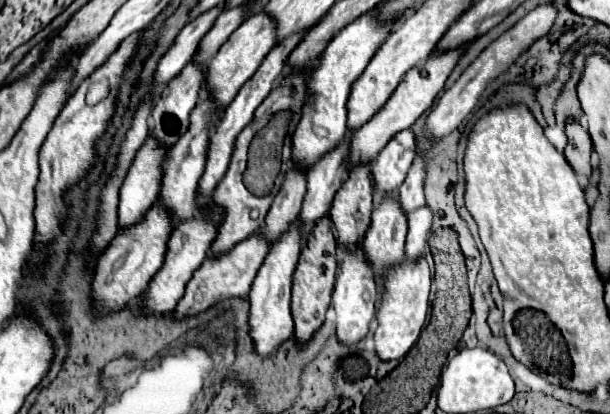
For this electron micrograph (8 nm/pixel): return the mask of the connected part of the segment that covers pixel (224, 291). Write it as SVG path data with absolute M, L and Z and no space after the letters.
M253 234L247 240L239 242L231 252L217 256L217 258L215 256L205 258L201 268L195 270L193 278L189 280L183 300L175 308L175 320L185 320L189 316L197 316L201 312L207 312L215 304L229 300L229 298L247 298L251 284L253 284L253 278L257 276L257 270L261 268L267 252L269 252L267 240L259 234Z

